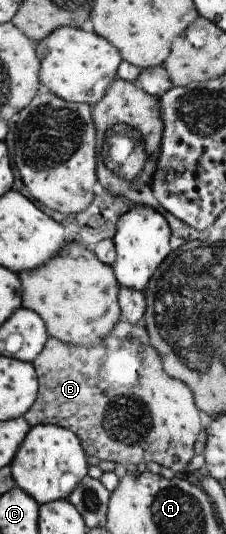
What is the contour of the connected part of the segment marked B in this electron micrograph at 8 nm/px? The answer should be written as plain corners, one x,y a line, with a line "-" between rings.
119,319
113,329
104,337
101,337
94,345
74,345
71,343
62,343
53,337
48,337
44,342
42,351
36,356
36,359
31,363
37,377
37,394
36,399
30,409
23,415
24,420
30,427
37,425
52,424
70,430
76,438
86,457
93,456
98,461
108,461
114,464
134,469
140,462
147,467
158,470
161,467
170,469
173,473
185,475
185,467
193,458
193,445
198,432
200,432
200,419
198,410
194,405
193,395
190,393
189,387
180,382
180,380
172,379
161,366
161,359
157,351
149,344
145,327
141,324
129,324
123,319

